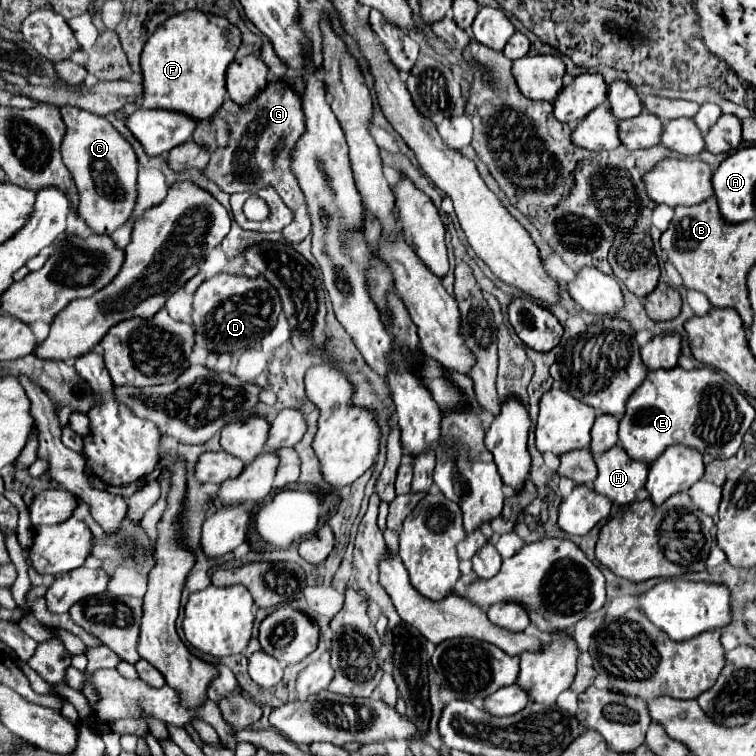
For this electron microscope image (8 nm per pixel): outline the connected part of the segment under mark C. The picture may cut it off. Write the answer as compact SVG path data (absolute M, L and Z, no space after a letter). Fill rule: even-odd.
M64 106L60 112L66 124L66 136L62 140L62 160L70 170L80 194L78 214L86 220L92 232L112 234L116 228L128 222L136 206L136 154L128 140L124 140L104 116L76 106Z

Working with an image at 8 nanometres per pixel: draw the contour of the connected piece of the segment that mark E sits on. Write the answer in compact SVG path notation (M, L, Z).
M716 368L650 370L646 380L632 392L626 414L620 420L618 444L632 460L652 464L668 446L682 444L720 460L732 458L754 422L754 408L738 386Z

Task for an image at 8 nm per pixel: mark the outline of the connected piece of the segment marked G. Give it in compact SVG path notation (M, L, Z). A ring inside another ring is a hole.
M278 80L266 86L266 90L252 102L238 106L230 98L220 106L216 116L200 120L194 130L194 142L208 146L210 162L204 168L206 176L212 178L224 192L258 192L264 186L274 186L284 204L292 210L294 222L288 224L282 234L288 242L302 242L310 234L310 216L304 204L304 194L298 186L296 176L290 172L290 150L304 132L304 114L298 94L286 82ZM284 138L284 150L274 158L272 150L276 142ZM218 144L238 144L244 150L218 152Z

